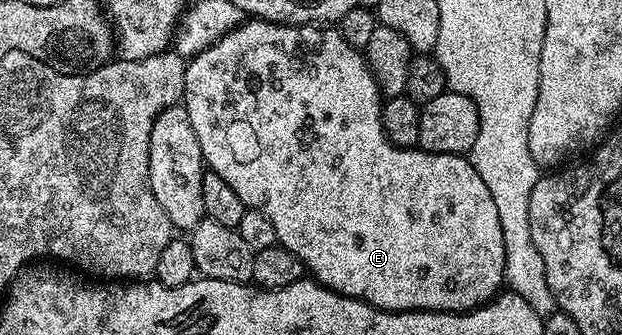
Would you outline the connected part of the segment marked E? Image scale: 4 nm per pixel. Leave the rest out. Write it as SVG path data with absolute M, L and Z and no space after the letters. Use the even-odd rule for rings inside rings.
M245 20L239 26L234 27L229 34L222 36L214 44L210 44L210 48L206 48L202 52L198 52L193 58L187 59L182 105L185 112L190 116L190 128L194 128L194 136L198 136L198 144L202 148L205 167L211 173L222 176L222 180L226 180L226 184L230 184L230 188L234 188L238 200L242 200L242 204L247 209L257 210L262 212L262 216L267 216L270 224L274 224L277 243L285 246L290 252L294 252L294 256L298 256L298 260L302 260L305 271L326 288L344 294L348 298L357 298L363 302L368 302L372 306L377 306L380 310L437 310L447 314L463 314L466 310L476 310L480 306L485 306L487 302L491 302L497 294L501 293L502 287L505 285L506 244L502 244L502 223L498 221L498 207L495 206L494 199L490 197L490 188L486 188L482 176L478 176L478 172L474 172L471 161L463 154L432 154L429 150L419 148L407 150L401 146L395 146L390 141L384 129L378 125L378 111L382 105L380 89L372 73L368 71L367 64L364 63L363 53L359 49L351 47L340 35L339 29L321 28L316 24L290 26L279 22Z

